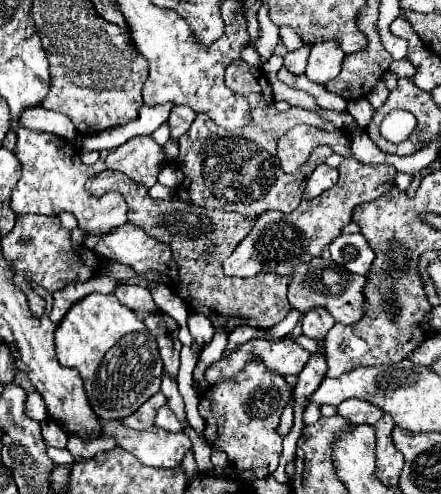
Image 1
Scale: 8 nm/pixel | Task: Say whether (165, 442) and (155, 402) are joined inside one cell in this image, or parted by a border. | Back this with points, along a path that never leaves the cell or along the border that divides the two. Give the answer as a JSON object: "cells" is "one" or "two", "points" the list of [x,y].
{"cells":"two","points":[[121,421],[121,423],[125,427],[137,431],[144,431],[155,426]]}

